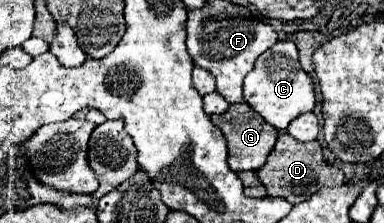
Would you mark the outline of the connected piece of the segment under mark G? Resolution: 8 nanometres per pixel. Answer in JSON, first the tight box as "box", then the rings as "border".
{"box":[211,102,279,172],"border":[[[247,102],[231,104],[225,114],[211,116],[211,120],[215,126],[221,128],[223,136],[227,138],[227,148],[229,148],[229,160],[227,162],[229,162],[233,172],[259,170],[267,162],[267,154],[271,154],[271,150],[279,138],[279,130],[275,130],[275,126],[267,124]]]}

